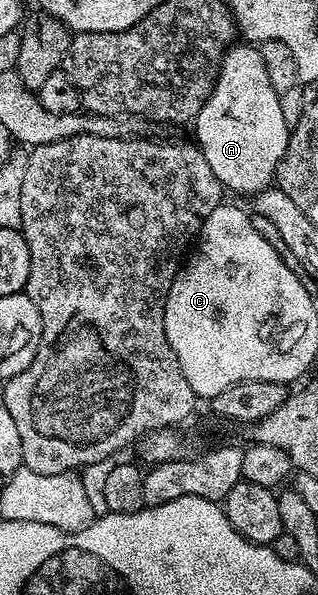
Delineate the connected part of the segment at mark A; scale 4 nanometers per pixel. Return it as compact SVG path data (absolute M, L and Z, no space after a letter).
M232 45L223 55L219 64L219 76L215 78L215 88L199 114L193 120L195 139L201 154L209 165L214 182L225 183L231 190L254 197L272 186L275 171L287 148L289 128L281 113L280 92L269 85L269 73L265 73L265 61L261 61L259 47L255 45Z

